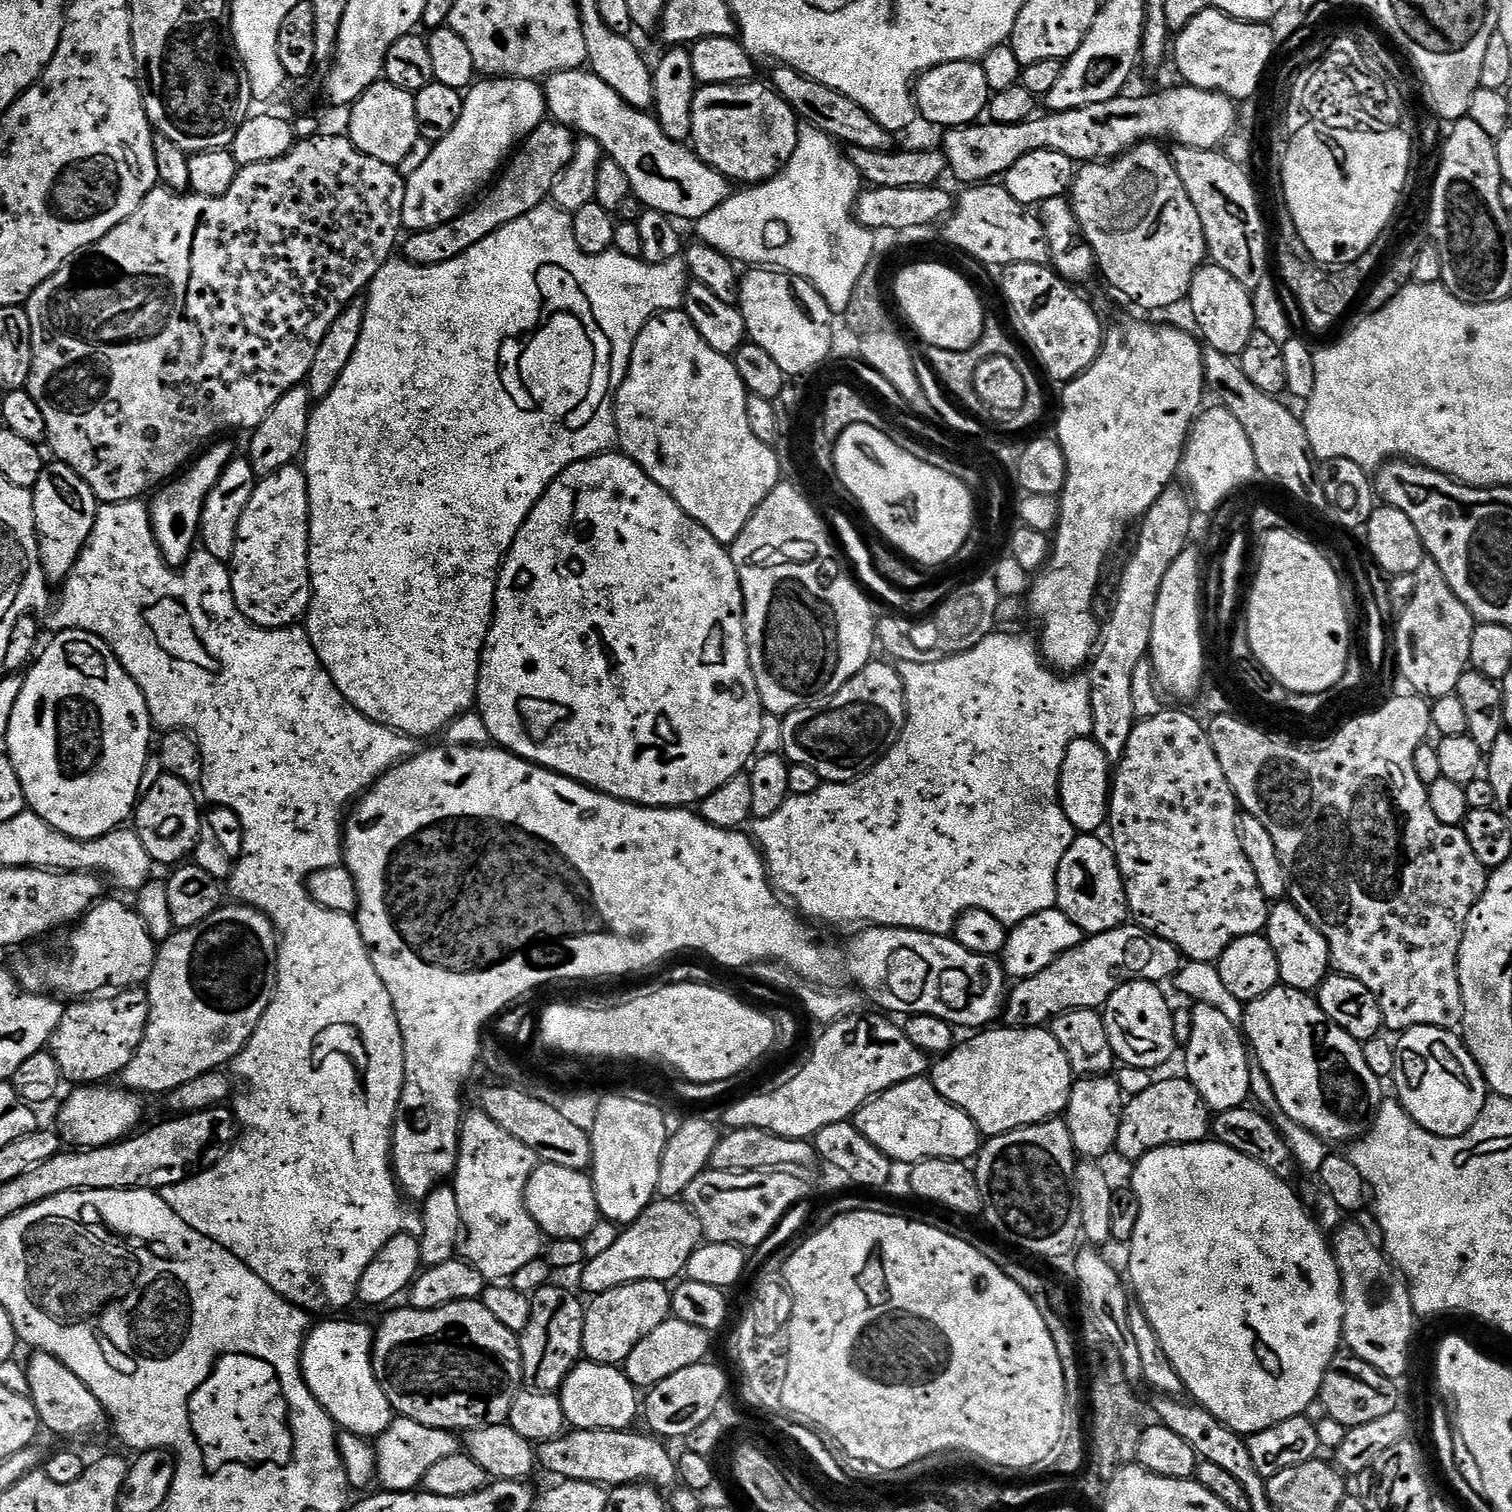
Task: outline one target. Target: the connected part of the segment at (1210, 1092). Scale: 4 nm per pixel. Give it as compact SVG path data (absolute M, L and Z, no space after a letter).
M1196 1004L1192 1008L1192 1029L1190 1042L1183 1045L1183 1075L1202 1094L1209 1109L1213 1113L1243 1108L1249 1103L1250 1090L1250 1049L1245 1041L1244 1033L1233 1017L1222 1014L1209 1004Z

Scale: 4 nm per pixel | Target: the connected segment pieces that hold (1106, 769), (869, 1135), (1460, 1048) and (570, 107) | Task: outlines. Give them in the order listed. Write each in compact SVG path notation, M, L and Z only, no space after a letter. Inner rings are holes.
M1091 738L1073 740L1066 750L1066 762L1062 762L1062 774L1060 775L1060 805L1064 807L1066 818L1070 818L1073 828L1080 834L1096 834L1103 829L1108 822L1108 806L1112 795L1112 781L1114 768L1106 758L1102 746L1098 746Z
M924 1076L902 1082L867 1100L857 1110L854 1123L868 1141L874 1142L897 1165L913 1166L928 1159L968 1162L982 1147L982 1133L976 1129L976 1123L958 1106L946 1102L934 1090L931 1079Z
M1414 1026L1399 1033L1396 1046L1395 1095L1400 1104L1430 1134L1435 1136L1461 1136L1474 1126L1482 1114L1484 1103L1488 1100L1490 1089L1476 1060L1468 1052L1463 1039L1455 1031L1434 1026Z
M577 70L575 72L555 72L547 77L542 84L544 100L548 103L547 115L555 123L564 124L575 130L580 136L589 136L597 140L604 149L607 159L618 162L626 178L630 178L632 196L644 203L645 209L661 212L675 218L677 221L701 220L710 210L718 210L722 202L726 202L734 191L733 181L727 180L718 170L714 170L706 162L702 162L691 147L684 144L675 144L666 138L664 131L651 111L630 106L602 78L598 78L590 70Z

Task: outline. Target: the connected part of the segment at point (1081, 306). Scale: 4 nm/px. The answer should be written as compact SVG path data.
M1010 264L1003 272L1004 281L1000 288L1004 291L1004 300L1008 303L1009 314L1012 315L1011 327L1014 332L1016 327L1015 335L1022 341L1023 347L1036 355L1035 363L1039 371L1045 377L1048 375L1050 379L1057 380L1057 385L1060 386L1079 378L1099 358L1100 351L1104 348L1106 328L1105 325L1100 325L1099 314L1072 289L1075 287L1069 281L1058 275L1048 264Z

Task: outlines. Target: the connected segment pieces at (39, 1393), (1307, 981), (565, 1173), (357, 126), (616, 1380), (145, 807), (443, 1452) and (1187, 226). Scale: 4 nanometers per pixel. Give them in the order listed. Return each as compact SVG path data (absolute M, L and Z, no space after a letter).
M39 1350L31 1353L32 1357L26 1360L28 1377L30 1378L30 1399L41 1425L49 1428L56 1436L96 1436L106 1428L106 1413L104 1407L90 1394L90 1390L65 1366L54 1354Z
M1276 902L1271 905L1268 914L1266 935L1270 946L1274 946L1274 954L1278 954L1278 970L1280 984L1285 988L1302 990L1309 994L1319 989L1322 981L1330 974L1330 957L1328 943L1311 922L1297 910L1291 902Z
M537 1163L534 1174L526 1186L524 1201L528 1207L528 1213L534 1218L540 1231L552 1240L562 1238L583 1240L602 1218L598 1210L591 1175L587 1171L570 1170L566 1166Z
M379 79L374 86L370 86L350 105L352 112L348 116L348 129L346 135L352 144L362 154L370 158L378 158L378 162L398 165L406 158L407 154L414 147L414 142L420 139L418 130L418 114L414 114L415 95L406 90L401 90L398 86L391 84L389 80Z
M585 1359L570 1370L568 1377L558 1393L562 1402L564 1419L573 1429L614 1430L623 1432L631 1429L632 1424L642 1412L642 1400L638 1390L628 1381L628 1375L614 1364L597 1364Z
M166 774L158 778L151 790L142 793L134 809L134 830L138 838L142 838L142 846L146 846L146 854L150 854L153 865L176 866L195 853L200 837L202 808L196 805L196 796L192 792L195 792L193 785Z
M396 1416L392 1424L382 1435L375 1437L374 1447L376 1450L376 1474L379 1483L385 1492L411 1492L419 1489L426 1478L426 1470L442 1462L442 1458L450 1458L455 1452L461 1451L462 1444L457 1433L447 1432L441 1428L422 1426L422 1422L414 1422L405 1416Z
M1145 142L1136 148L1131 148L1129 152L1116 157L1111 162L1088 162L1084 168L1075 173L1070 189L1070 199L1072 209L1080 223L1080 231L1084 234L1084 240L1092 248L1092 253L1096 256L1099 275L1105 276L1122 295L1128 300L1133 300L1140 308L1172 308L1176 303L1183 301L1187 297L1192 279L1196 271L1203 268L1209 259L1208 243L1206 234L1202 230L1202 218L1198 218L1198 210L1194 210L1194 202L1190 202L1190 194L1186 194L1186 186L1182 186L1182 178L1178 178L1176 165L1172 163L1172 157L1167 151L1163 152L1161 145L1156 142Z

